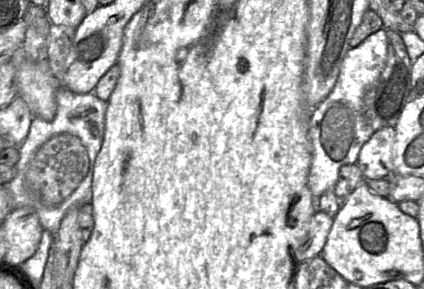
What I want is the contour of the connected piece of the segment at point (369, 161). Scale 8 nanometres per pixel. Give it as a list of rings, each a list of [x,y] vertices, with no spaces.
[[[384,127],[374,132],[362,146],[357,164],[365,180],[384,179],[392,175],[395,127]]]

